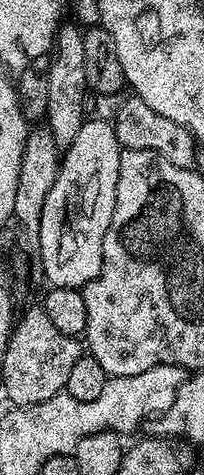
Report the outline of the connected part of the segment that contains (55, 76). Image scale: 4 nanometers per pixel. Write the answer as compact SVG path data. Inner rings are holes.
M58 25L57 36L47 62L45 83L47 84L47 129L53 134L54 140L61 148L68 148L75 140L79 128L87 120L85 114L85 94L90 93L87 80L87 68L83 64L83 40L85 35L82 27Z

